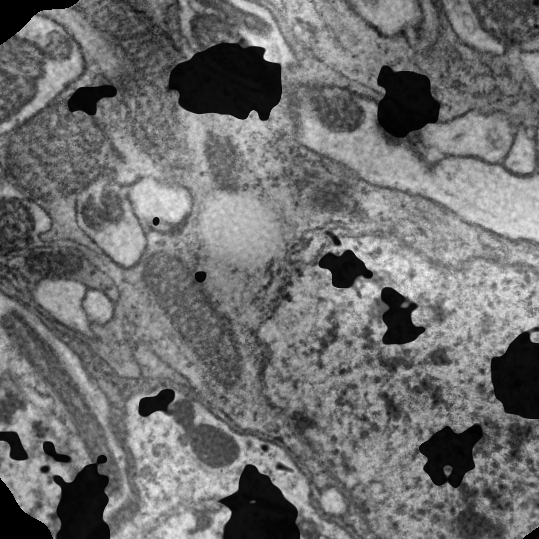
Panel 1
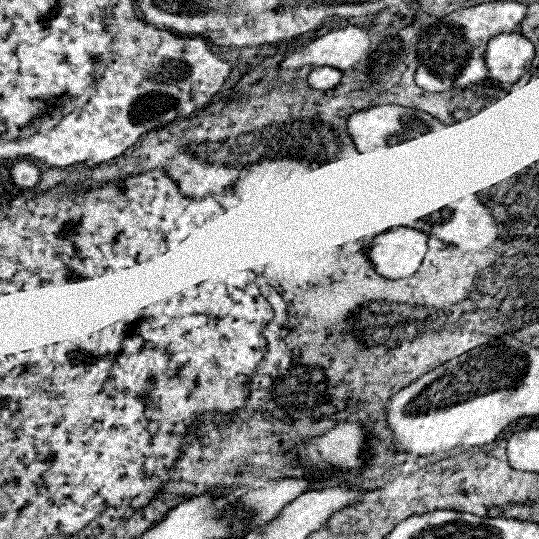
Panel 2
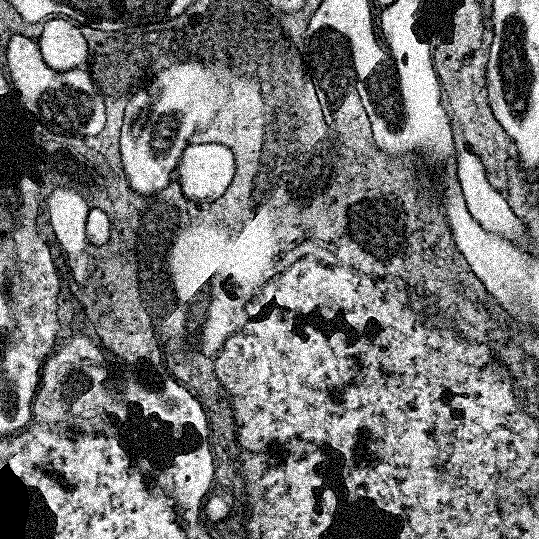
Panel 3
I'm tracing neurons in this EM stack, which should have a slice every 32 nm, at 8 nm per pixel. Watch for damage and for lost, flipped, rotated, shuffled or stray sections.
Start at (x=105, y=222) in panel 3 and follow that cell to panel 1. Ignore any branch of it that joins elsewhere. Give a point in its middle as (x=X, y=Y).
(x=99, y=307)

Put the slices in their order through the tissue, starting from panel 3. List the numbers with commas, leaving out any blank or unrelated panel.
3, 2, 1

